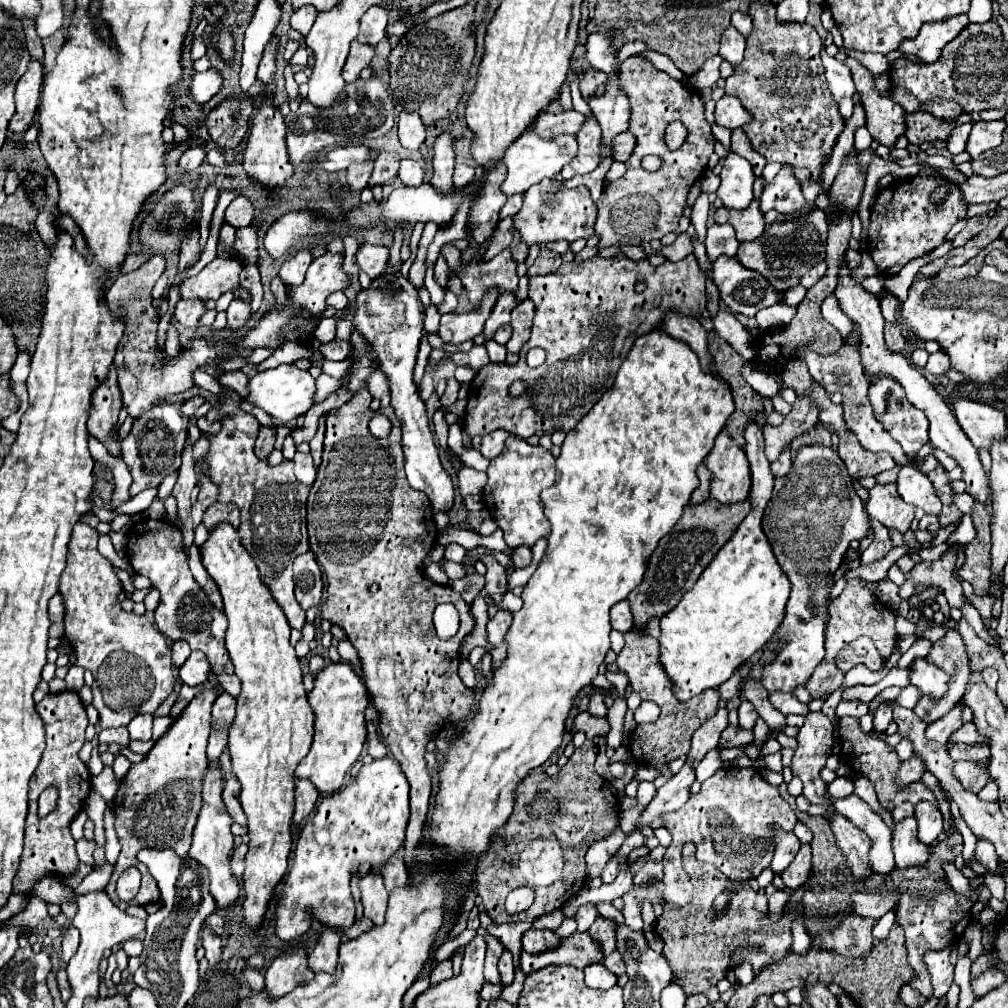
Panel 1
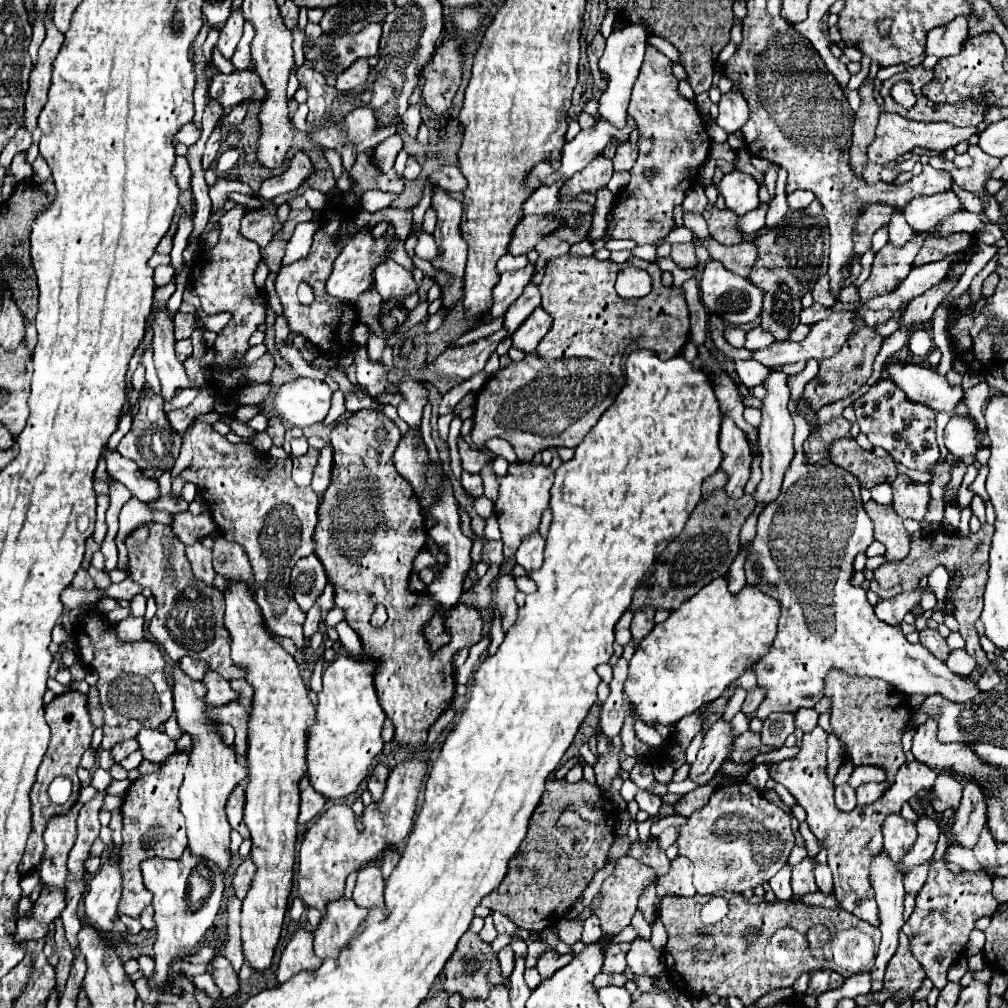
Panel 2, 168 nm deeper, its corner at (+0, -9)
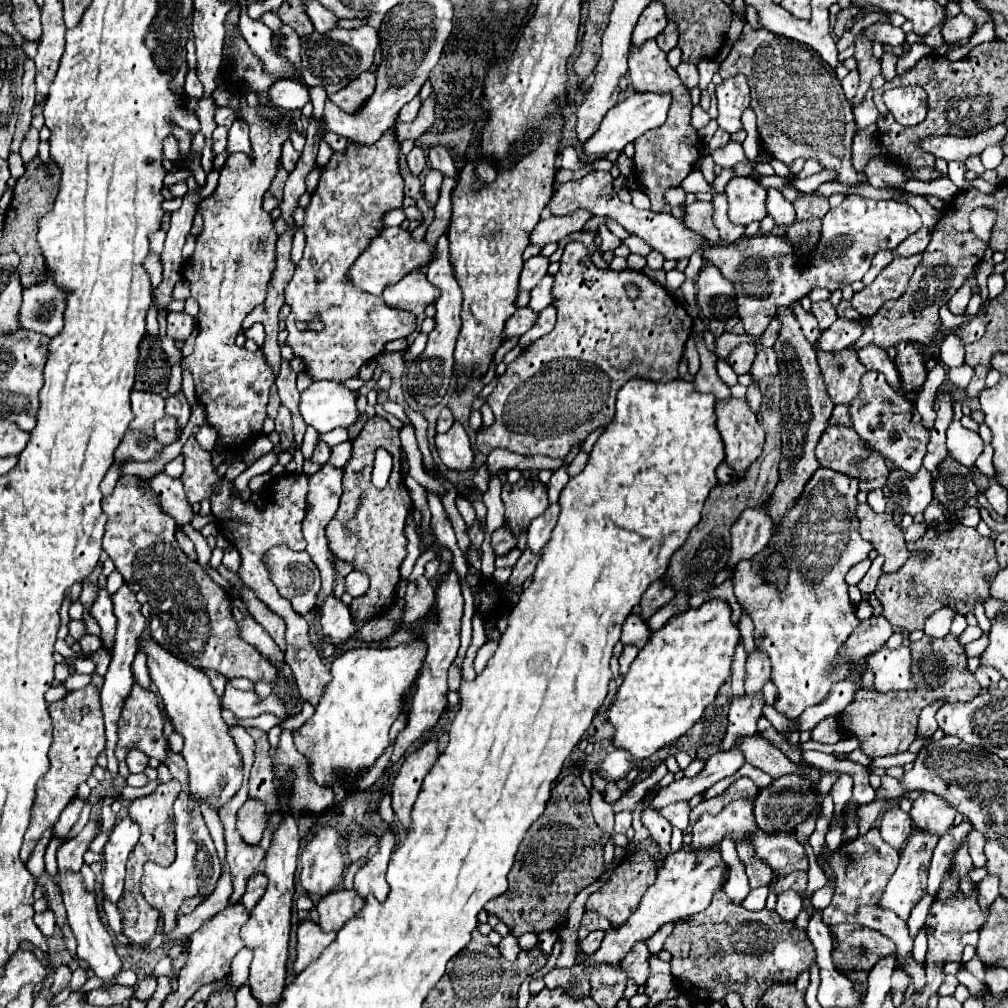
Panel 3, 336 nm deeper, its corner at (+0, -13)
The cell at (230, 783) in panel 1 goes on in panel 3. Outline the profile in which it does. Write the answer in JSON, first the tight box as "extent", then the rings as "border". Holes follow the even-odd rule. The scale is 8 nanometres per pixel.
{"extent":[236,799,270,845],"border":[[[248,799],[238,811],[236,827],[248,845],[258,845],[268,821],[270,821],[270,811],[266,809],[266,805],[256,799]]]}

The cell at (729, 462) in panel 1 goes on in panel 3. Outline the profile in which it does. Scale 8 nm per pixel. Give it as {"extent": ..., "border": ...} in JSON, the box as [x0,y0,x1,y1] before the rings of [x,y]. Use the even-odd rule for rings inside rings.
{"extent":[716,397,764,477],"border":[[[728,397],[716,403],[716,429],[722,435],[726,463],[742,477],[762,453],[764,429],[746,399]]]}

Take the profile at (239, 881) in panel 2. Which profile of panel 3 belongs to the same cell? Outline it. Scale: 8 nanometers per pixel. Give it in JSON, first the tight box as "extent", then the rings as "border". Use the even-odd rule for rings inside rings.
{"extent":[242,873,266,911],"border":[[[256,873],[248,879],[248,885],[246,885],[246,893],[242,897],[242,903],[246,903],[246,909],[252,911],[254,905],[260,901],[260,897],[264,895],[266,891],[266,875],[264,873]]]}

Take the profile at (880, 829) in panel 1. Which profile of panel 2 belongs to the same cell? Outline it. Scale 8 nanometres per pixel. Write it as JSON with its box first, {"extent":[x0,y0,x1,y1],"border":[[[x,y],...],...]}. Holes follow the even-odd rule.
{"extent":[870,851,906,991],"border":[[[880,851],[878,855],[872,857],[870,881],[872,881],[876,903],[878,903],[878,917],[880,917],[878,929],[882,933],[882,943],[880,943],[880,949],[878,949],[878,957],[876,957],[876,963],[874,963],[870,973],[872,973],[872,991],[880,991],[882,989],[882,979],[884,979],[884,969],[886,969],[890,957],[894,955],[894,951],[898,947],[898,931],[904,925],[902,909],[904,909],[904,895],[906,895],[906,891],[902,887],[902,875],[898,873],[898,865],[886,855],[886,851]]]}

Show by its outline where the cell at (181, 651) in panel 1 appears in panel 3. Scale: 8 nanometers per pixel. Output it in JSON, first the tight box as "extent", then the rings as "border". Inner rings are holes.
{"extent":[204,669,226,697],"border":[[[208,669],[208,671],[204,671],[208,677],[210,677],[210,681],[212,681],[212,687],[214,687],[214,691],[216,691],[216,695],[218,697],[222,697],[224,695],[224,687],[226,687],[226,677],[222,675],[222,673],[218,673],[218,671],[212,671],[212,669]]]}

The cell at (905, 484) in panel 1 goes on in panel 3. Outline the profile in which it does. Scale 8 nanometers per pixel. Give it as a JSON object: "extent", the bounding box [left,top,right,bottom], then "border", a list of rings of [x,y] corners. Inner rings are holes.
{"extent":[882,467,932,515],"border":[[[920,467],[914,475],[896,469],[890,471],[882,491],[890,511],[900,515],[924,513],[926,505],[932,501],[932,475],[924,467]]]}

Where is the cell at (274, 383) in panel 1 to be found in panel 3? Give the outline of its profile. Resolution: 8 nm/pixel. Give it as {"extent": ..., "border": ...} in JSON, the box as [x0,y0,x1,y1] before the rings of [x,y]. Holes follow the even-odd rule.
{"extent":[300,381,360,433],"border":[[[314,381],[300,401],[304,421],[318,433],[328,433],[336,427],[352,427],[360,419],[356,395],[336,381]]]}

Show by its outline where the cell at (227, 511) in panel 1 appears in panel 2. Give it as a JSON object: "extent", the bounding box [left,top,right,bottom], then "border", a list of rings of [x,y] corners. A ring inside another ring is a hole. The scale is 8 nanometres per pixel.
{"extent":[212,533,252,589],"border":[[[222,533],[214,537],[214,547],[212,547],[212,563],[214,571],[218,575],[230,577],[230,579],[240,579],[246,581],[252,589],[252,569],[250,561],[242,549],[242,545],[226,539]]]}

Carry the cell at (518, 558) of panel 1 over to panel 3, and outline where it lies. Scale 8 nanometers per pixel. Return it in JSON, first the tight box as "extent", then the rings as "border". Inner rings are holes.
{"extent":[528,503,560,553],"border":[[[552,503],[552,505],[548,505],[548,509],[540,517],[536,517],[530,523],[530,527],[528,527],[528,549],[530,551],[540,553],[544,549],[544,545],[550,539],[552,529],[558,521],[558,515],[560,515],[560,505]]]}

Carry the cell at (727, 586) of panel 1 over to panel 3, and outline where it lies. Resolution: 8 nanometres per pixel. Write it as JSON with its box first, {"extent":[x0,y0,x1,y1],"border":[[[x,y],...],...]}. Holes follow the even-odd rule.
{"extent":[608,599,740,759],"border":[[[722,599],[706,601],[700,609],[690,609],[684,615],[670,619],[660,631],[654,631],[646,647],[630,665],[626,679],[608,709],[608,721],[614,727],[612,745],[616,749],[626,749],[636,759],[644,759],[680,739],[702,717],[704,709],[716,699],[718,689],[730,677],[732,655],[738,639],[740,631],[730,621],[730,605]]]}

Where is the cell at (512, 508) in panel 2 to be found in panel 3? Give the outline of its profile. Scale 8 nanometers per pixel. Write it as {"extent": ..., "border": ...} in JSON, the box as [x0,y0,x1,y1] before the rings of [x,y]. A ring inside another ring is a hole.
{"extent":[502,481,548,537],"border":[[[518,481],[514,485],[510,483],[504,483],[502,485],[502,501],[504,501],[504,507],[506,507],[506,525],[516,533],[518,537],[518,531],[520,527],[528,527],[532,519],[536,519],[538,515],[542,515],[542,511],[546,511],[548,507],[548,495],[546,495],[546,487],[538,481]]]}

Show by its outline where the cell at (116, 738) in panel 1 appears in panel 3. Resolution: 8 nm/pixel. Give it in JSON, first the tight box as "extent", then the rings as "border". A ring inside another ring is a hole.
{"extent":[126,749,148,773],"border":[[[132,749],[126,757],[126,763],[130,767],[130,773],[142,773],[148,767],[148,757],[140,749]]]}

